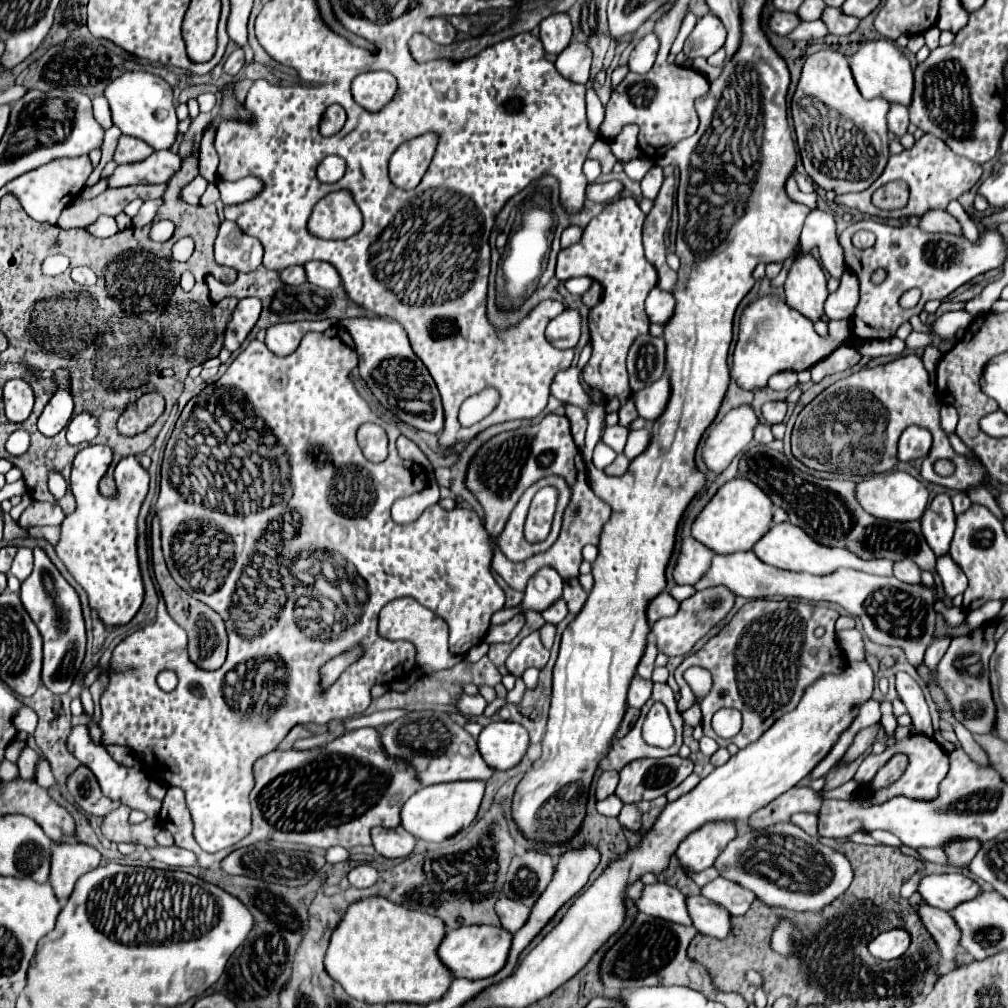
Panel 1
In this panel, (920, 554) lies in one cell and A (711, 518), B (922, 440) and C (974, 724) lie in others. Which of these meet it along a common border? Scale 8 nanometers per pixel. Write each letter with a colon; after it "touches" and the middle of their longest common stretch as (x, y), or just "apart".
A: touches (760, 488)
B: apart
C: apart

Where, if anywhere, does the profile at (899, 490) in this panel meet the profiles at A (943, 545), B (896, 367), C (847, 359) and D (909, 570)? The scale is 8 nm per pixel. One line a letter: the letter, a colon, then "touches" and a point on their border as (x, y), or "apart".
A: touches (924, 511)
B: touches (879, 473)
C: apart
D: apart

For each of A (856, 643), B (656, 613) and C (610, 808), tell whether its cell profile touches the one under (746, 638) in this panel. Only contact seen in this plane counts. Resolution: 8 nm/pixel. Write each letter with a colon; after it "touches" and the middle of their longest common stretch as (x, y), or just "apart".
A: touches (839, 647)
B: apart
C: apart

